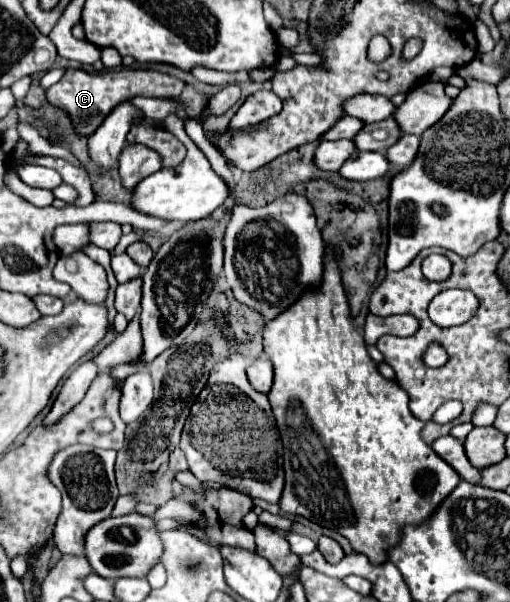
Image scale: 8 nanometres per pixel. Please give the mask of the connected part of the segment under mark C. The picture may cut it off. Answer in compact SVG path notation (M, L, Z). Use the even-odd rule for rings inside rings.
M67 68L63 78L53 84L45 96L47 102L51 106L61 108L73 124L75 134L79 136L91 136L95 132L95 128L99 128L99 124L103 124L103 120L107 118L107 114L119 106L125 100L131 100L135 96L145 96L145 98L171 98L177 100L181 90L183 90L183 82L175 76L169 74L161 74L157 70L121 70L121 72L85 72L79 68Z

